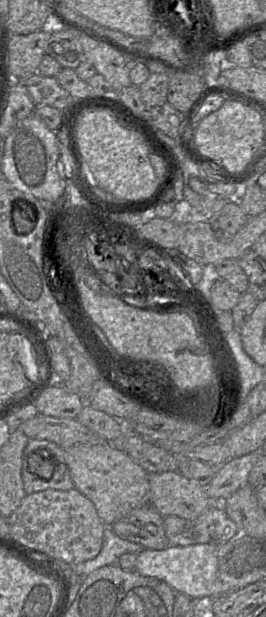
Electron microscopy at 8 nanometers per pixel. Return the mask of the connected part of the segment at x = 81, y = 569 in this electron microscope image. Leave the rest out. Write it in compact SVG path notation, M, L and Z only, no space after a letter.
M106 526L100 553L93 559L77 564L75 566L75 572L81 576L87 576L100 567L117 564L122 554L139 554L144 549L138 543L120 538L114 533L111 527Z

